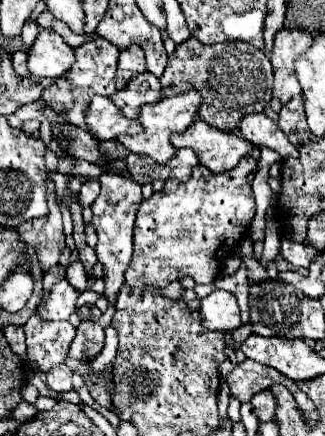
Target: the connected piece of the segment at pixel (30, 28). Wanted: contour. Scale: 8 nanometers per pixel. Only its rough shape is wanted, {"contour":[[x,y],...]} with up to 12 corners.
{"contour":[[27,21],[21,31],[21,41],[27,49],[35,43],[39,27]]}

